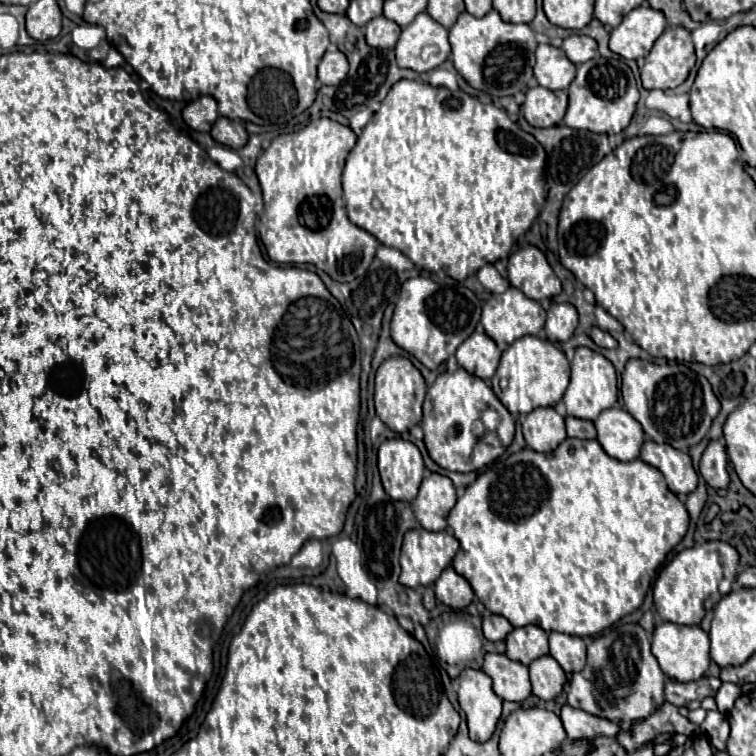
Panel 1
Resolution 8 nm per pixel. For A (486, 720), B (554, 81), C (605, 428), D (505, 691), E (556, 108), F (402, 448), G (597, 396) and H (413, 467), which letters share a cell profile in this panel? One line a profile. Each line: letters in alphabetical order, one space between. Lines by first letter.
A
B
C
D
E
F H
G

